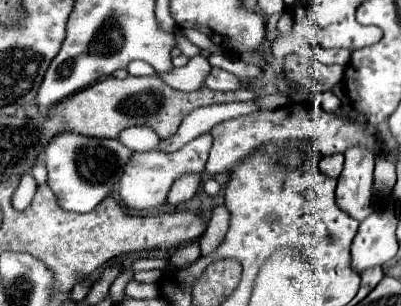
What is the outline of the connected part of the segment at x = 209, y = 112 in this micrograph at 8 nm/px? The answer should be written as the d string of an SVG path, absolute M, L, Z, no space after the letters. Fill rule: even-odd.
M223 103L223 105L209 105L209 107L199 107L193 113L189 113L177 135L161 141L161 151L165 153L173 153L177 149L181 149L185 143L189 143L191 139L209 133L217 123L221 121L229 121L233 117L245 117L251 113L261 111L261 107L257 103Z

